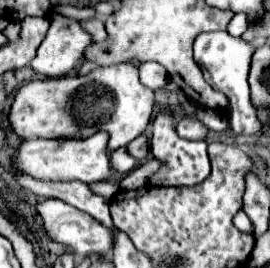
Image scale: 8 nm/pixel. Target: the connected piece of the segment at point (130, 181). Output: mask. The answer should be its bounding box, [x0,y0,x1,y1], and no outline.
[120,158,158,188]

